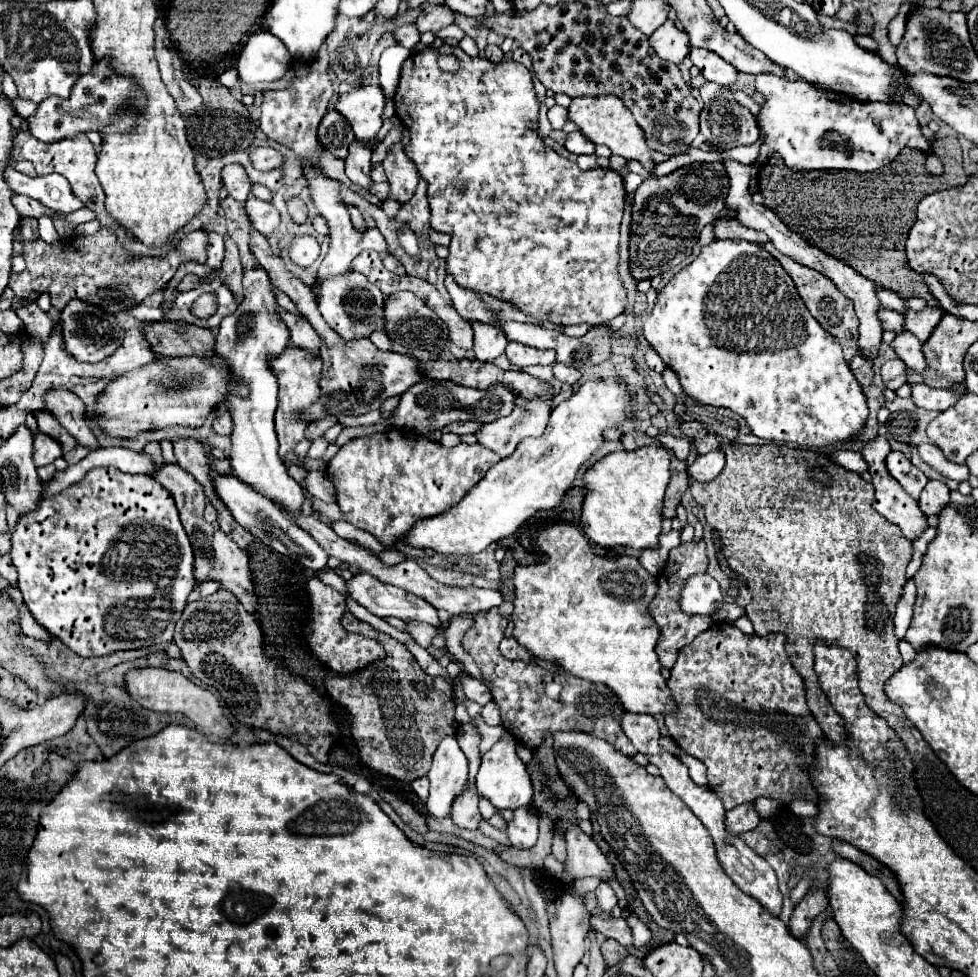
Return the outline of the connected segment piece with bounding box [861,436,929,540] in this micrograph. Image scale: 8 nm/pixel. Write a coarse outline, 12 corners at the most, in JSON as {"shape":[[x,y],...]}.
{"shape":[[876,436],[861,450],[875,488],[873,508],[907,540],[929,528],[913,498],[887,472],[891,452]]}

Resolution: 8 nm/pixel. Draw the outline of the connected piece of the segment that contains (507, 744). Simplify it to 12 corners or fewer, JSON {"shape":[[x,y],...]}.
{"shape":[[505,732],[483,756],[479,796],[497,810],[531,804],[531,778]]}

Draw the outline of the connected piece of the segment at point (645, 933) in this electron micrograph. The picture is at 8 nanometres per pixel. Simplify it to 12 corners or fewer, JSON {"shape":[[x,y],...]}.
{"shape":[[629,914],[625,920],[633,932],[633,946],[645,946],[651,930]]}

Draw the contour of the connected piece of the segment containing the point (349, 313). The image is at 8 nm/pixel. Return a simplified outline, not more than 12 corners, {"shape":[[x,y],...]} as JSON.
{"shape":[[359,272],[313,280],[341,338],[383,330],[383,294]]}

